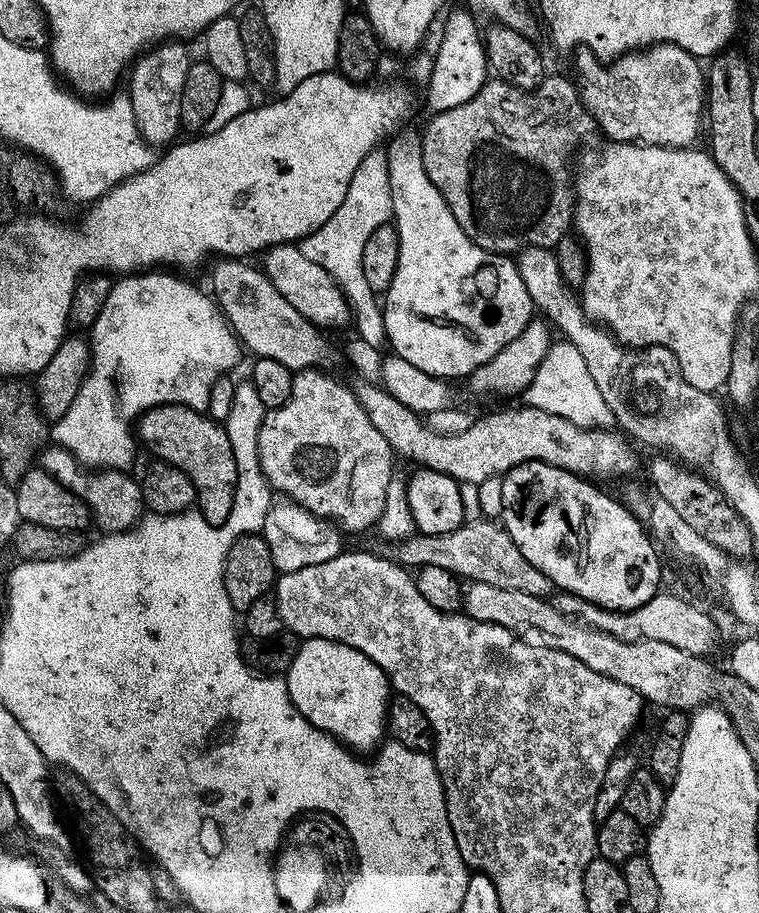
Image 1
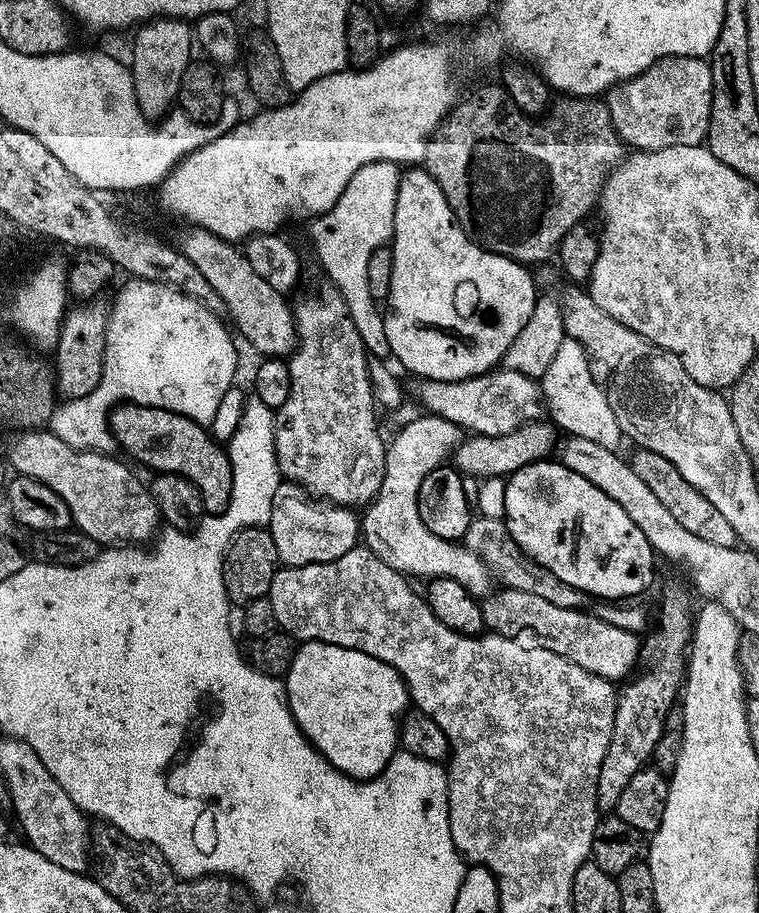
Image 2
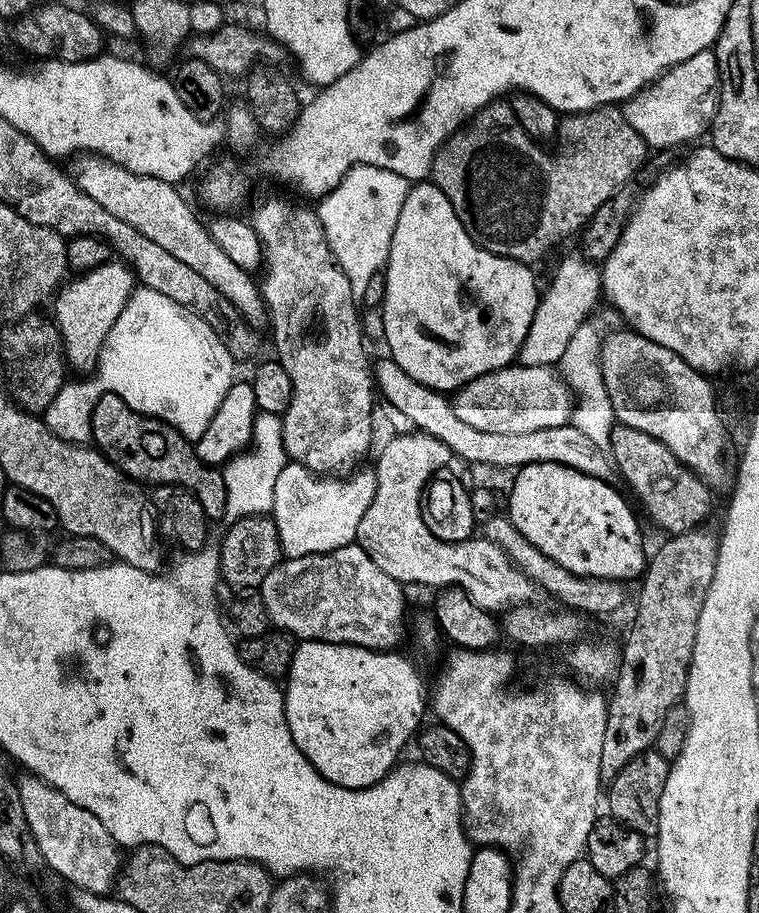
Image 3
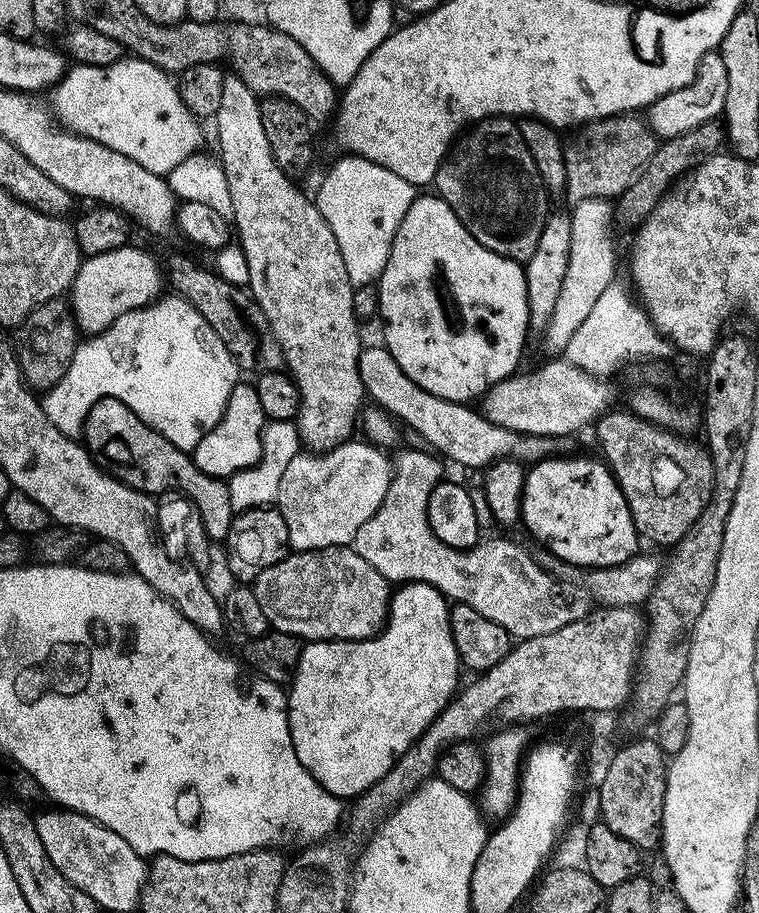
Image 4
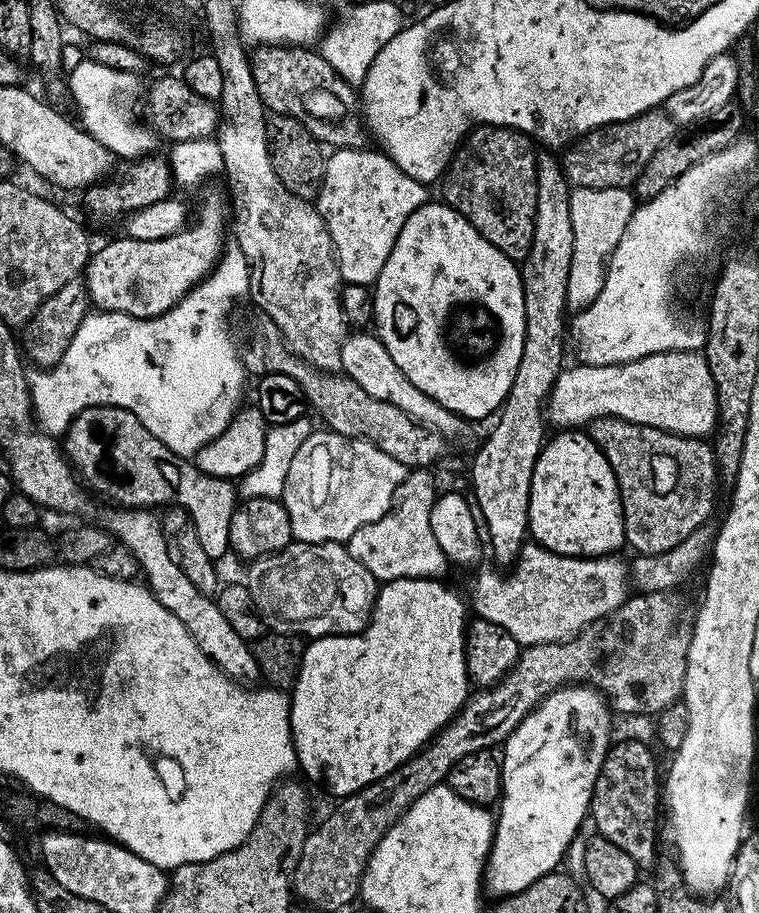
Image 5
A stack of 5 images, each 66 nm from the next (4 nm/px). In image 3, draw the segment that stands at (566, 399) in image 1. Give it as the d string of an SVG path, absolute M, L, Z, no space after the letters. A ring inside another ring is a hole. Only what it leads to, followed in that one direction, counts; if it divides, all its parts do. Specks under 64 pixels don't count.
M585 322L574 330L574 338L570 338L566 346L566 354L562 354L558 365L558 371L568 383L568 389L574 397L571 423L582 434L586 434L598 446L605 450L611 449L612 430L618 421L614 414L614 406L604 389L604 379L600 369L600 345L602 343L602 331L593 322Z

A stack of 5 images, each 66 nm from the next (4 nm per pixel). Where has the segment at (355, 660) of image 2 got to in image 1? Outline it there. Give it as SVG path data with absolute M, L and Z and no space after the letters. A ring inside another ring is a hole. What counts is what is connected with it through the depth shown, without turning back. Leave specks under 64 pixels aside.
M304 640L286 679L288 696L302 718L349 749L368 754L385 739L390 699L388 676L366 654L337 640Z

